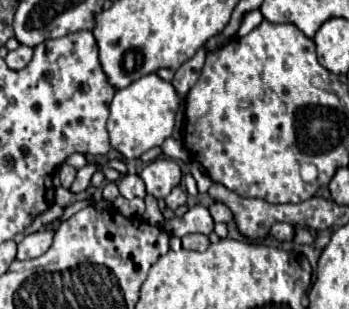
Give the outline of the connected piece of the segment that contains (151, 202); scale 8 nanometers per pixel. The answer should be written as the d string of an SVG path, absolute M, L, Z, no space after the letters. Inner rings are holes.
M148 195L144 201L146 201L144 219L146 219L148 223L152 223L152 225L162 225L162 223L164 223L164 217L162 217L162 213L160 213L160 209L158 209L158 199L152 197L152 195Z

